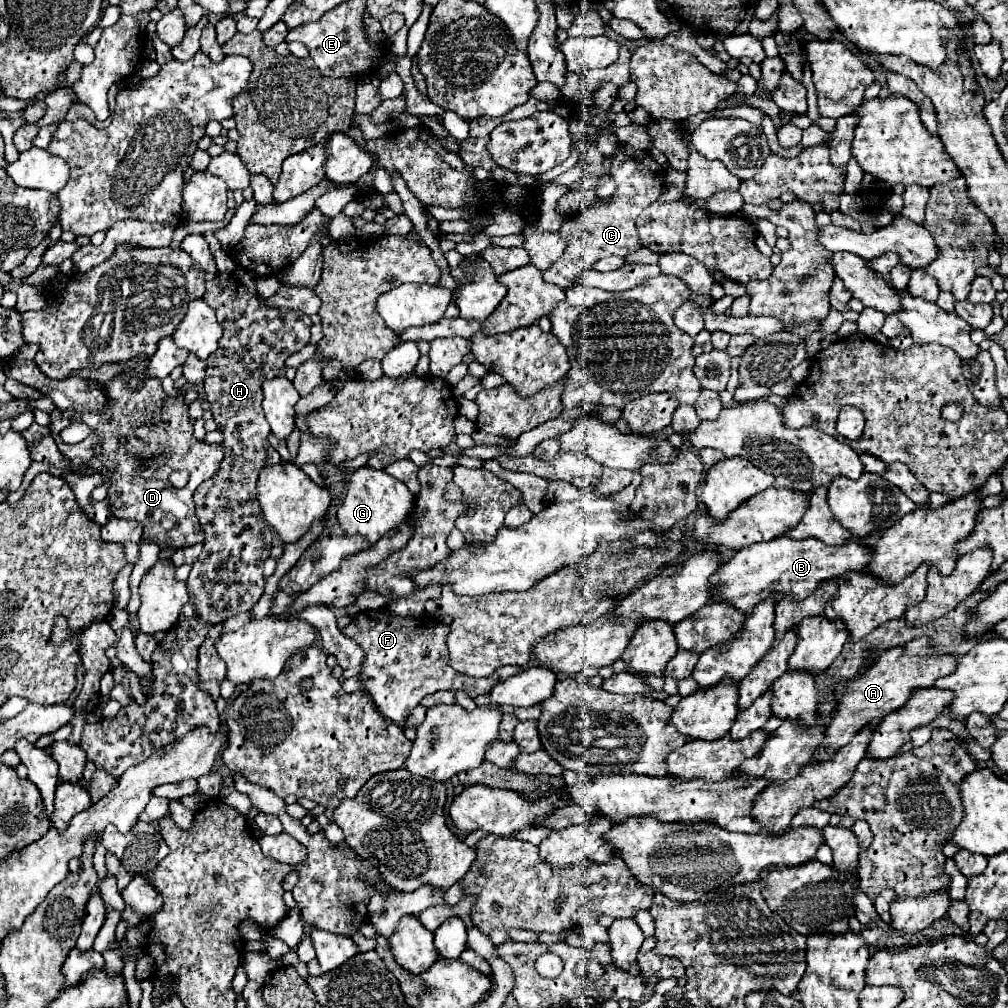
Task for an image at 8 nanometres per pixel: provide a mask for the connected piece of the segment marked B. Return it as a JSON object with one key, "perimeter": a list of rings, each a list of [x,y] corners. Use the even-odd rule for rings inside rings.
{"perimeter":[[[773,538],[773,542],[759,542],[741,548],[727,564],[721,564],[711,576],[711,592],[717,602],[729,602],[739,612],[749,616],[757,604],[767,600],[771,594],[791,596],[795,602],[805,600],[817,590],[817,586],[831,578],[841,578],[845,572],[863,572],[871,562],[871,550],[857,538],[851,538],[843,546],[825,546],[817,538],[793,540]]]}

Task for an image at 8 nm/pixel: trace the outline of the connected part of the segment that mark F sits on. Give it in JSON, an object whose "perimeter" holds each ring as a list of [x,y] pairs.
{"perimeter":[[[381,608],[365,612],[361,610],[341,632],[365,650],[367,660],[365,670],[361,672],[361,680],[373,702],[377,704],[377,710],[395,724],[403,724],[409,718],[411,710],[433,692],[463,690],[469,698],[477,698],[479,694],[483,694],[483,678],[479,680],[457,674],[449,666],[449,654],[445,646],[449,626],[439,622],[435,616],[403,618]]]}

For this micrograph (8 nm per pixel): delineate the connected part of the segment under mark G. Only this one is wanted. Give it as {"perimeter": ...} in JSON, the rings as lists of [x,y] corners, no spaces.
{"perimeter":[[[363,466],[349,476],[343,502],[339,504],[337,510],[337,520],[345,536],[359,534],[369,544],[373,544],[407,518],[407,514],[411,512],[411,504],[413,504],[413,494],[399,480],[389,476],[385,470]]]}

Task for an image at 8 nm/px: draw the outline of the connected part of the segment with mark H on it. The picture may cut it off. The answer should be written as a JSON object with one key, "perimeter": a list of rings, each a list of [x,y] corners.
{"perimeter":[[[217,274],[207,282],[203,300],[217,310],[217,320],[223,328],[219,348],[207,358],[203,396],[223,432],[225,462],[221,462],[221,474],[203,482],[193,494],[195,512],[205,530],[205,544],[187,580],[189,602],[181,610],[177,626],[167,632],[165,640],[159,642],[151,654],[155,666],[153,694],[147,696],[145,706],[131,700],[115,718],[103,718],[95,726],[83,728],[79,746],[95,766],[105,766],[115,778],[129,766],[149,758],[153,750],[175,742],[201,724],[211,730],[221,728],[213,698],[197,690],[197,646],[201,646],[211,626],[251,610],[265,586],[263,562],[271,550],[273,528],[265,522],[259,502],[255,500],[255,482],[263,466],[271,466],[281,458],[267,440],[271,430],[261,410],[261,384],[279,376],[285,360],[307,346],[311,318],[307,314],[261,306],[261,302],[237,282],[235,274]]]}

